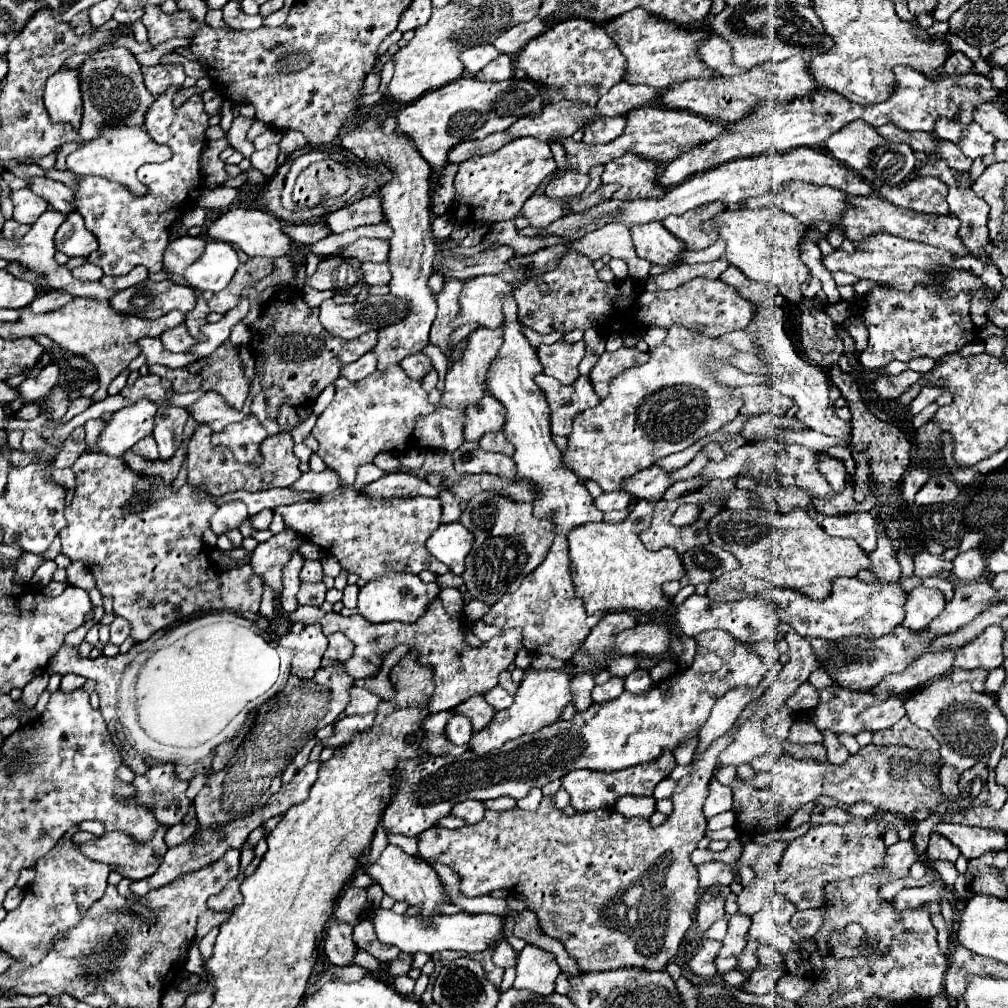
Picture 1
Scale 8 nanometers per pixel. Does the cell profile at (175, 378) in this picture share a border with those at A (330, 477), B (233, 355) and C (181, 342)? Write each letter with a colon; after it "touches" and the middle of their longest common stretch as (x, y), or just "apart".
A: apart
B: touches (196, 374)
C: apart

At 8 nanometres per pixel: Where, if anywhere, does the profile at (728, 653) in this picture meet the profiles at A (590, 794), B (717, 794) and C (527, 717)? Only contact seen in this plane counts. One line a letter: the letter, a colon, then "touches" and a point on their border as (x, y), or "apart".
A: touches (616, 770)
B: apart
C: touches (512, 739)

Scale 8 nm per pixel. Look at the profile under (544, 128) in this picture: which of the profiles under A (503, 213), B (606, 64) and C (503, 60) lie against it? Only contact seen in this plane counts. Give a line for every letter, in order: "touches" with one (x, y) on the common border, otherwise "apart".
A: touches (534, 138)
B: touches (571, 100)
C: apart

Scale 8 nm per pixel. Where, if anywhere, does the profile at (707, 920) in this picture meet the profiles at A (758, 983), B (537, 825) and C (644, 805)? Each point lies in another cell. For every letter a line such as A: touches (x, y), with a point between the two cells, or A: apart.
A: apart
B: touches (696, 905)
C: apart

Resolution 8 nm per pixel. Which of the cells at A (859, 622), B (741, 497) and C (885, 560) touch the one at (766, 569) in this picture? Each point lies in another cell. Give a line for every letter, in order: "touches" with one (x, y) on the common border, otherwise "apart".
A: touches (806, 595)
B: touches (736, 510)
C: touches (870, 561)

